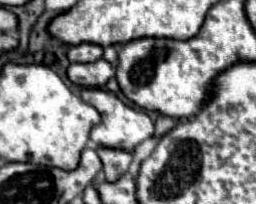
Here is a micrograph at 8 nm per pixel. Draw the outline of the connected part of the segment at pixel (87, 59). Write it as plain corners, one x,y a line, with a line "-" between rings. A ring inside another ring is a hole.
82,43
82,45
74,45
68,51
68,59
70,63
92,63
102,59
102,47
94,45
94,43

